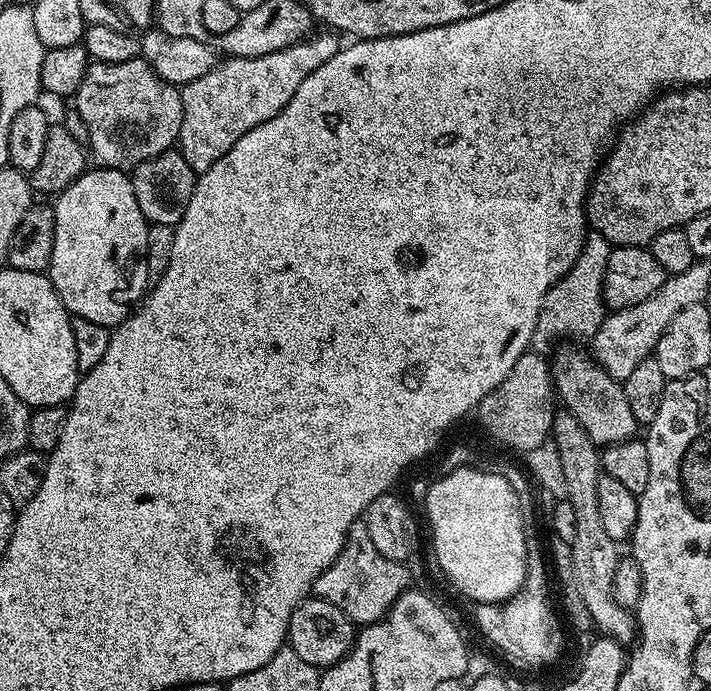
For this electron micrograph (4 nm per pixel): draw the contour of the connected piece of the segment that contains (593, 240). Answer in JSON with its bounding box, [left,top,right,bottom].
[531,231,613,350]

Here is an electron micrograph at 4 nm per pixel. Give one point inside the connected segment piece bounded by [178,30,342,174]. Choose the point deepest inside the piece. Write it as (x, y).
(228, 101)

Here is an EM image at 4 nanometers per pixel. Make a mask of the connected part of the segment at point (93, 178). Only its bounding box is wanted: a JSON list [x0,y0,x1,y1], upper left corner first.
[46,168,149,330]

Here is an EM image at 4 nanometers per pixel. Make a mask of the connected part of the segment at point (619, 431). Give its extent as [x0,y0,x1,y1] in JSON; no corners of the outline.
[550,348,638,446]

